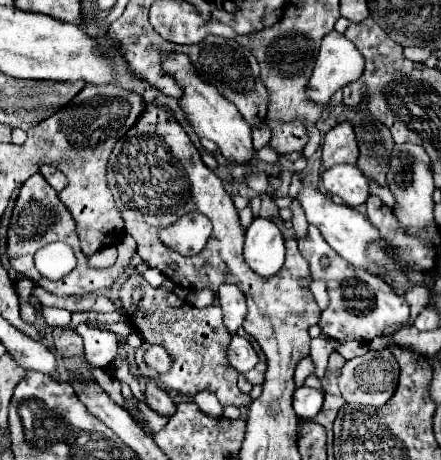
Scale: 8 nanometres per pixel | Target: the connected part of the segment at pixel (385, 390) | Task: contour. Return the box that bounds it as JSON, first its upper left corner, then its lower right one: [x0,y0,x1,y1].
[338,349,400,407]

